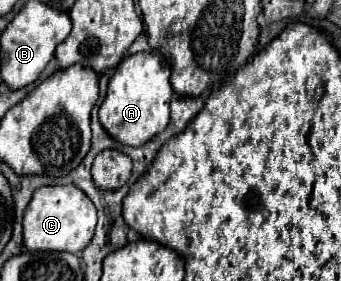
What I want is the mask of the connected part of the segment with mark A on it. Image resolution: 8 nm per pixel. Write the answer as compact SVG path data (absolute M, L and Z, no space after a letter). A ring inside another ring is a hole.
M137 52L121 60L113 78L109 80L107 96L99 108L99 122L121 144L141 146L157 136L169 124L171 102L171 66L157 52Z

